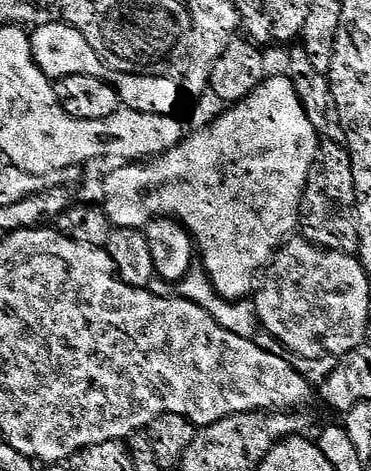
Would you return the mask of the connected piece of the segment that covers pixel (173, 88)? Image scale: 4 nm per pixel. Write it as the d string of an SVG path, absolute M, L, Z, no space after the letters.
M56 19L48 25L39 25L31 33L31 50L37 67L53 83L69 75L93 75L107 81L117 91L122 108L137 112L174 114L181 98L181 85L174 76L158 77L157 75L133 75L107 68L107 64L93 51L93 46L73 26Z

